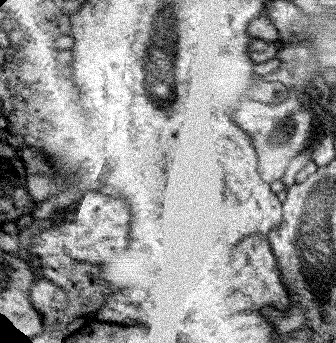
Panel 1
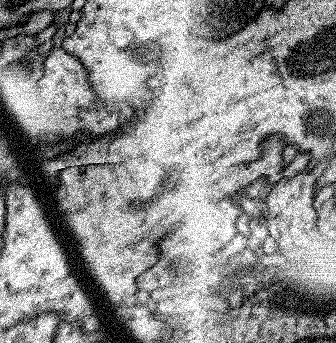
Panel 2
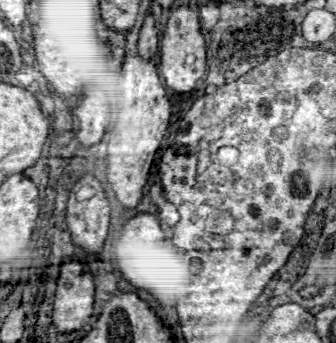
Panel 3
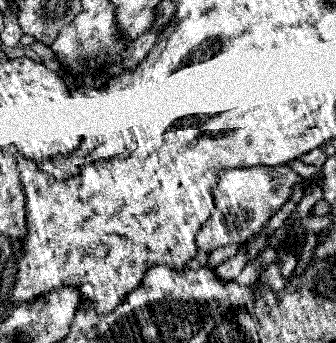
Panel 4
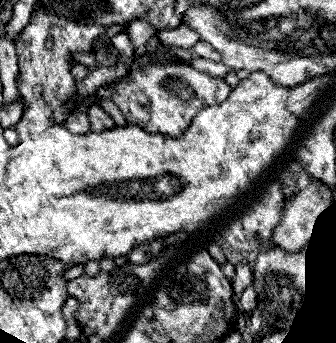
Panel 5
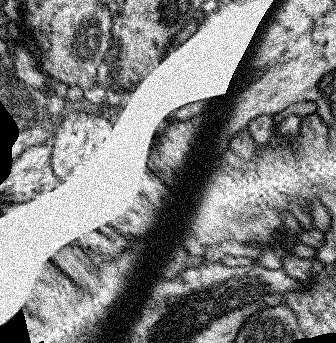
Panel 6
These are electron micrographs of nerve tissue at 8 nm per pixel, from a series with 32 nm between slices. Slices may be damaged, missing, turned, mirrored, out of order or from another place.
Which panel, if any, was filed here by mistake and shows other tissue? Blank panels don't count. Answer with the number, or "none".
3

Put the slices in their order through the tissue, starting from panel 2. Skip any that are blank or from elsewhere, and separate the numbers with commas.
2, 4, 5, 1, 6

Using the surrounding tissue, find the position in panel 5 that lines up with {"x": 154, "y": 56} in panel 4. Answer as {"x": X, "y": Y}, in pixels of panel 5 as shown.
{"x": 170, "y": 223}

